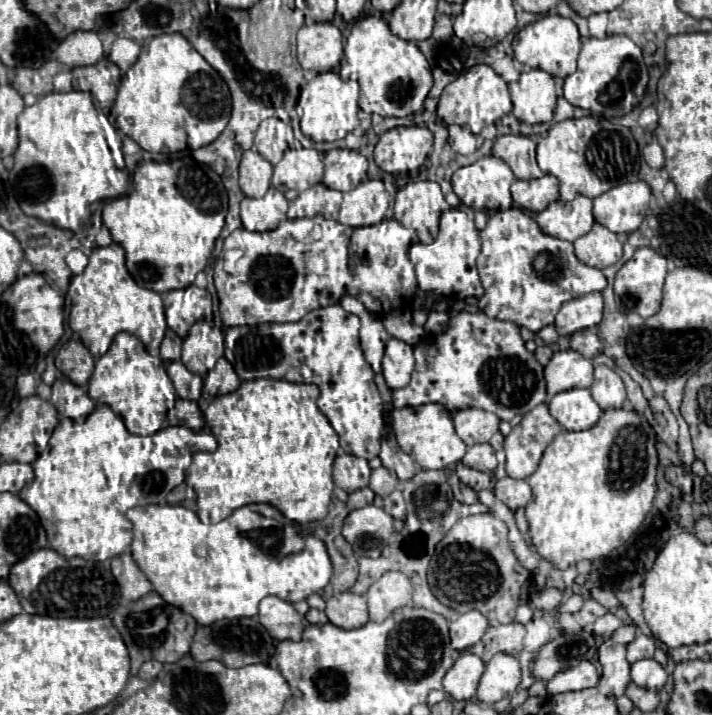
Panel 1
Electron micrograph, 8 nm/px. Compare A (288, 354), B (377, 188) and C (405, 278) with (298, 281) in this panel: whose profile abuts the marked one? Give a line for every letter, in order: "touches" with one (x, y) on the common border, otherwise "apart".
A: touches (283, 322)
B: touches (345, 224)
C: touches (347, 262)

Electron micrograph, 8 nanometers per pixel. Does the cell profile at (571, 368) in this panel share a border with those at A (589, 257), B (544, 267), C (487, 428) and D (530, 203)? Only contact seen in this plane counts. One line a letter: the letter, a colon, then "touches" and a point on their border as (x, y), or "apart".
A: apart
B: apart
C: apart
D: apart

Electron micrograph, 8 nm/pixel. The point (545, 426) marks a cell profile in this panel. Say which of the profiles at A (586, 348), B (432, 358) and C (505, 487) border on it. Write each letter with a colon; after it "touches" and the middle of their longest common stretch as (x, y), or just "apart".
A: apart
B: touches (533, 408)
C: touches (515, 477)

